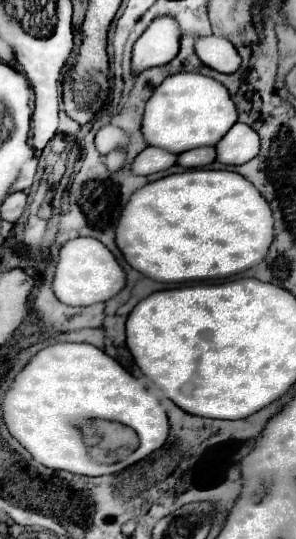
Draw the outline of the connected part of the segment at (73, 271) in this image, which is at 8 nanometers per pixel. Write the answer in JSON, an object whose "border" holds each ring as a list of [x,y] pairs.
{"border":[[[74,238],[60,248],[52,290],[56,298],[68,306],[90,306],[114,298],[126,286],[126,272],[114,254],[96,238]]]}

